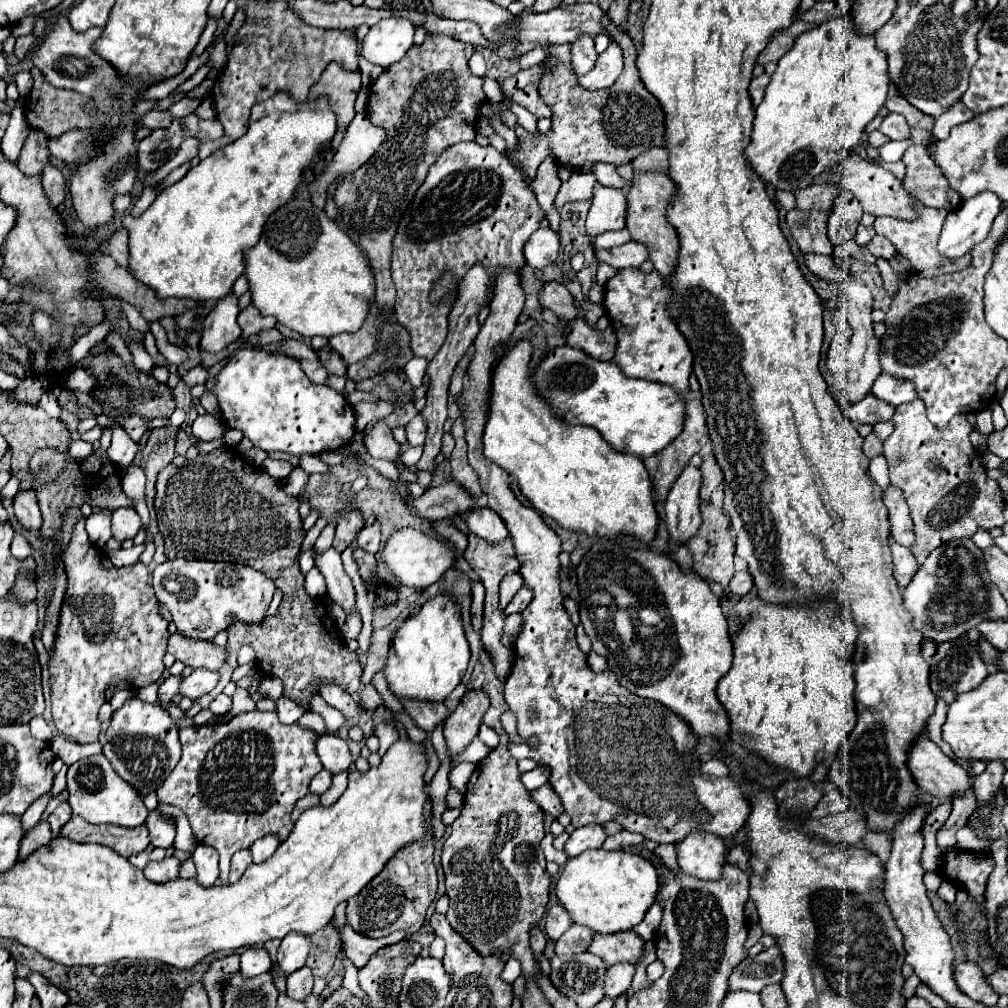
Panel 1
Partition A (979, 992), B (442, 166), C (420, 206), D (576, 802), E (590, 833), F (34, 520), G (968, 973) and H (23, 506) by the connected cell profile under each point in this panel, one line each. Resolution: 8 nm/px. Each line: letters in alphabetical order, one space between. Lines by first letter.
A G
B C
D
E
F H

